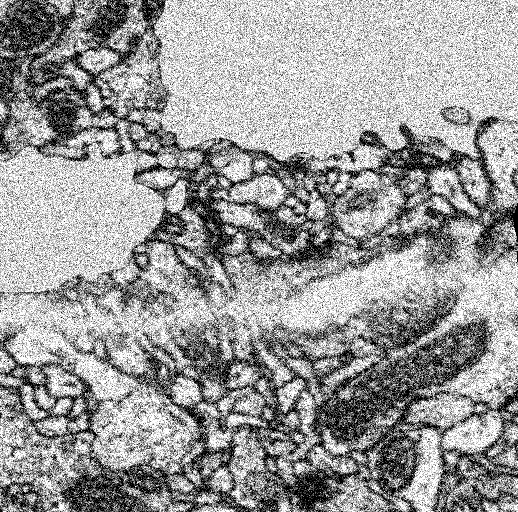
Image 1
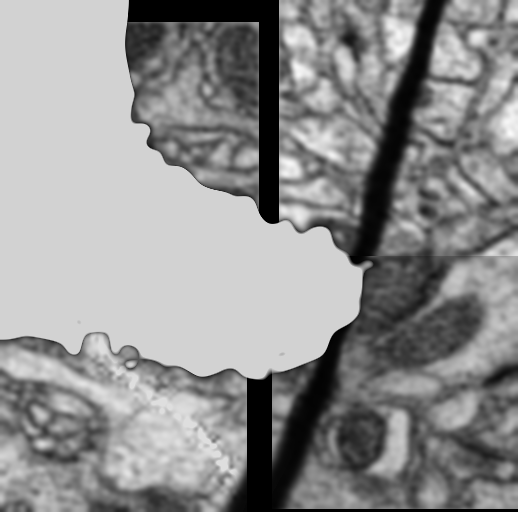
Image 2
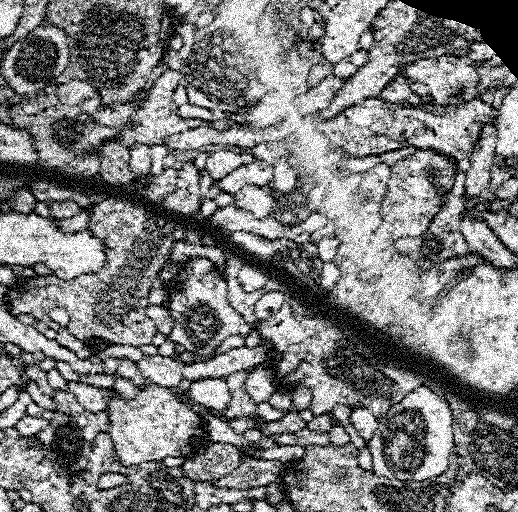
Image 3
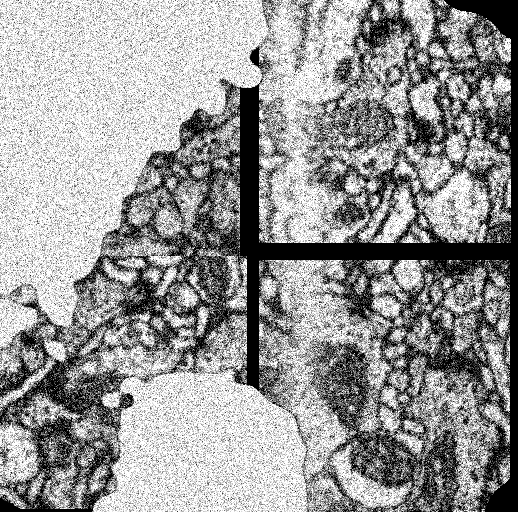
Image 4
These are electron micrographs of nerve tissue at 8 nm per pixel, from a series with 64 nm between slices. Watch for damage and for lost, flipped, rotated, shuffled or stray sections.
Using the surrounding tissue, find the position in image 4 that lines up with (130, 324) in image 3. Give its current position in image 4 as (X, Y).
(372, 146)

